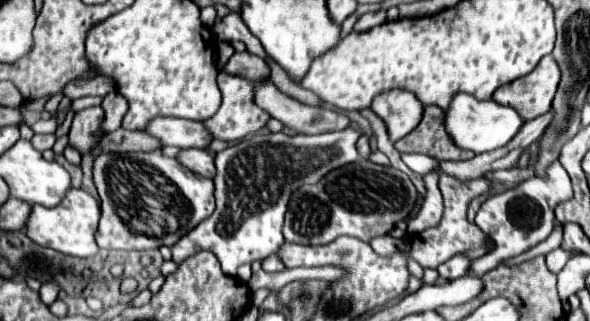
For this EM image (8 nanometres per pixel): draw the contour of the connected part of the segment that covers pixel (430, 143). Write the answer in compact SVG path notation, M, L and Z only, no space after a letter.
M426 106L422 122L396 144L398 152L418 152L428 154L438 160L468 160L474 158L474 152L466 152L444 134L442 126L442 108Z

